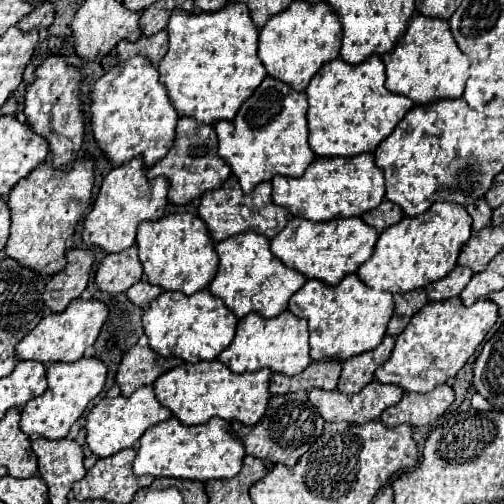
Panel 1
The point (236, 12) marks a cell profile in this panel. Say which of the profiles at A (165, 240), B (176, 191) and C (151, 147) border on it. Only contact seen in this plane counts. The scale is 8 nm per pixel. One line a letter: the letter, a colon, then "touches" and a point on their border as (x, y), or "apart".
A: apart
B: touches (197, 119)
C: touches (167, 92)

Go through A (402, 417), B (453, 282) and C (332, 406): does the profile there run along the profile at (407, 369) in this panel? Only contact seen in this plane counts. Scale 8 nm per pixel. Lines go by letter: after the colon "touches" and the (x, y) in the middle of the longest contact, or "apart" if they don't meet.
A: touches (425, 392)
B: touches (443, 299)
C: touches (391, 383)

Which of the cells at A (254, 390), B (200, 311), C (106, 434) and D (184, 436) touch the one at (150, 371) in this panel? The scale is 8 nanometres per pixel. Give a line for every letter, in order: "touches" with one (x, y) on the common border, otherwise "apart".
A: touches (158, 377)
B: touches (157, 352)
C: touches (135, 390)
D: apart

